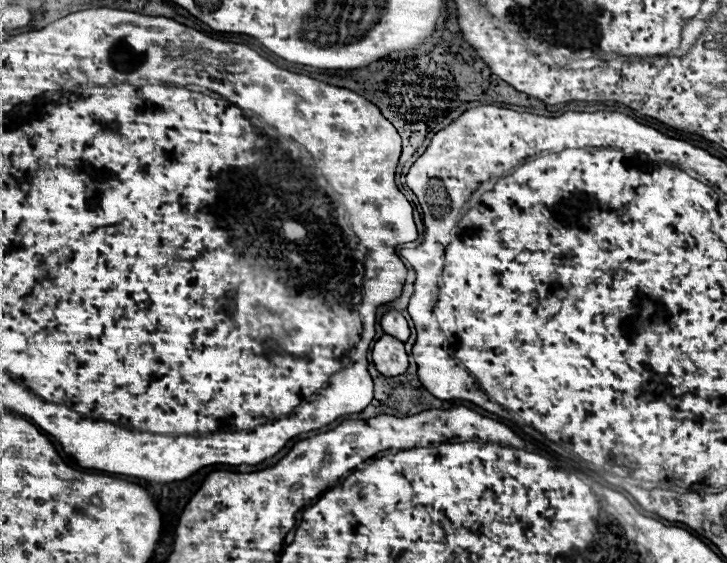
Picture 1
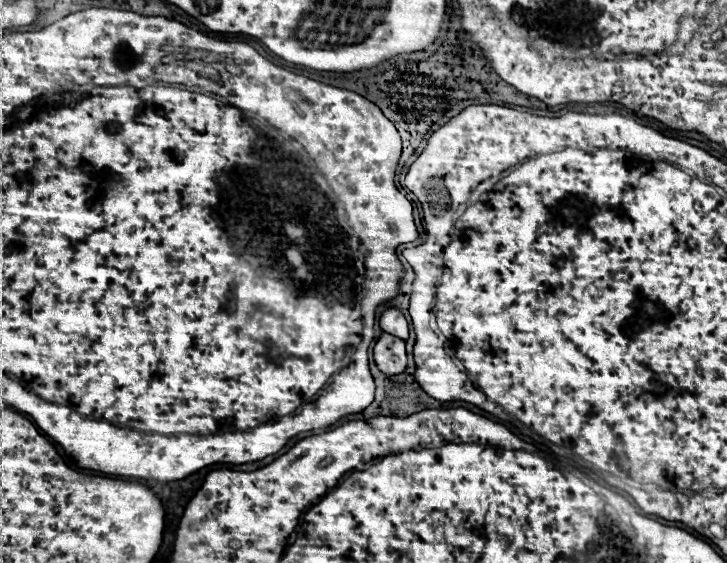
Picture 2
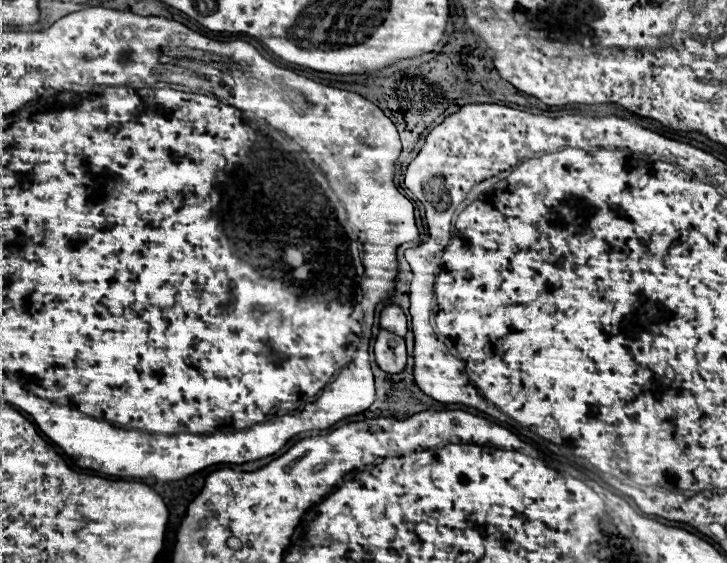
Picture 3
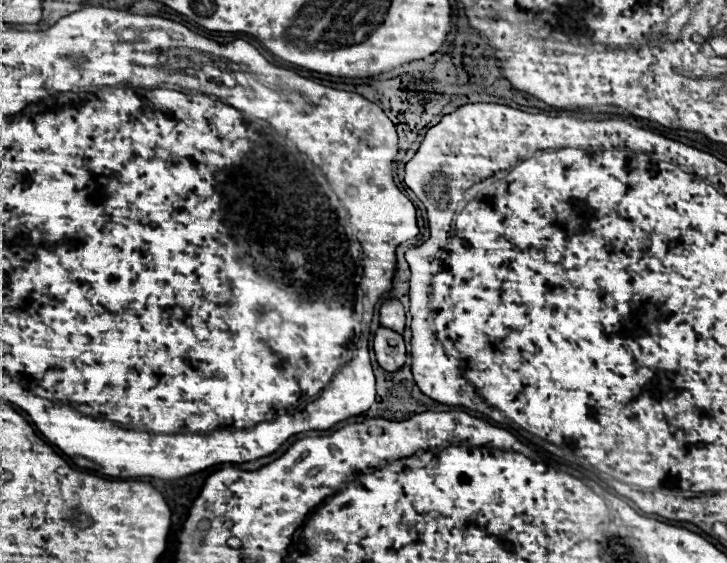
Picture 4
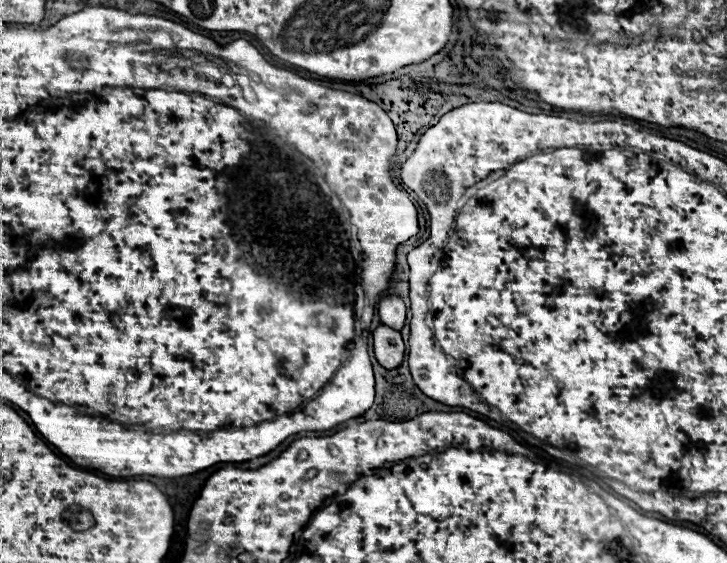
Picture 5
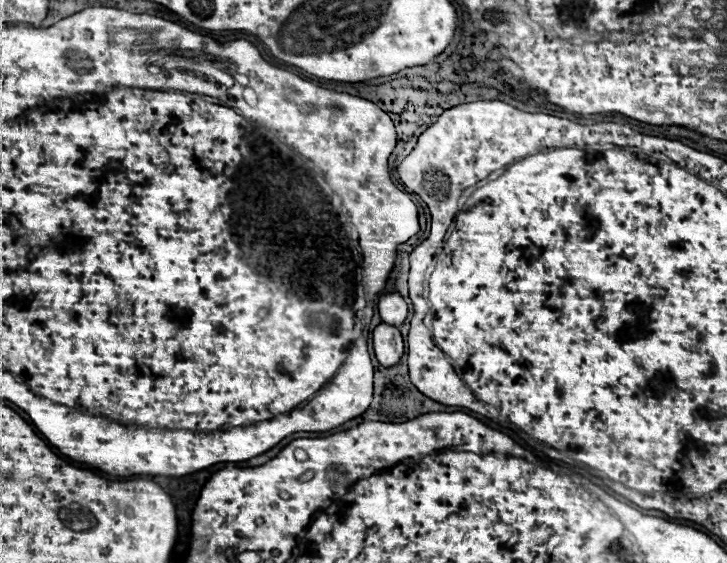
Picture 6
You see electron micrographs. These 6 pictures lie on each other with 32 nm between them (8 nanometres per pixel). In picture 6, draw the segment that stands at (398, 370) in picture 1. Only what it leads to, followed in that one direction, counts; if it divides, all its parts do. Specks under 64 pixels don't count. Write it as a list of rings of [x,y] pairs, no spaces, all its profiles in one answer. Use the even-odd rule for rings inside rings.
[[[380,322],[374,328],[372,338],[374,338],[374,352],[378,362],[382,362],[382,366],[388,366],[388,368],[396,366],[404,354],[404,342],[402,342],[400,330]]]

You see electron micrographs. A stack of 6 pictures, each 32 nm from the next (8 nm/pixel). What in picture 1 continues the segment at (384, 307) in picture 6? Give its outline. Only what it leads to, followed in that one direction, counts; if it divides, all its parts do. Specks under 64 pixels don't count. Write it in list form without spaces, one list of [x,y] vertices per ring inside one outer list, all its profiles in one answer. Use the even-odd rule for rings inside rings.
[[[386,312],[380,320],[382,330],[402,342],[406,342],[410,338],[410,328],[406,324],[406,318],[400,312]]]

